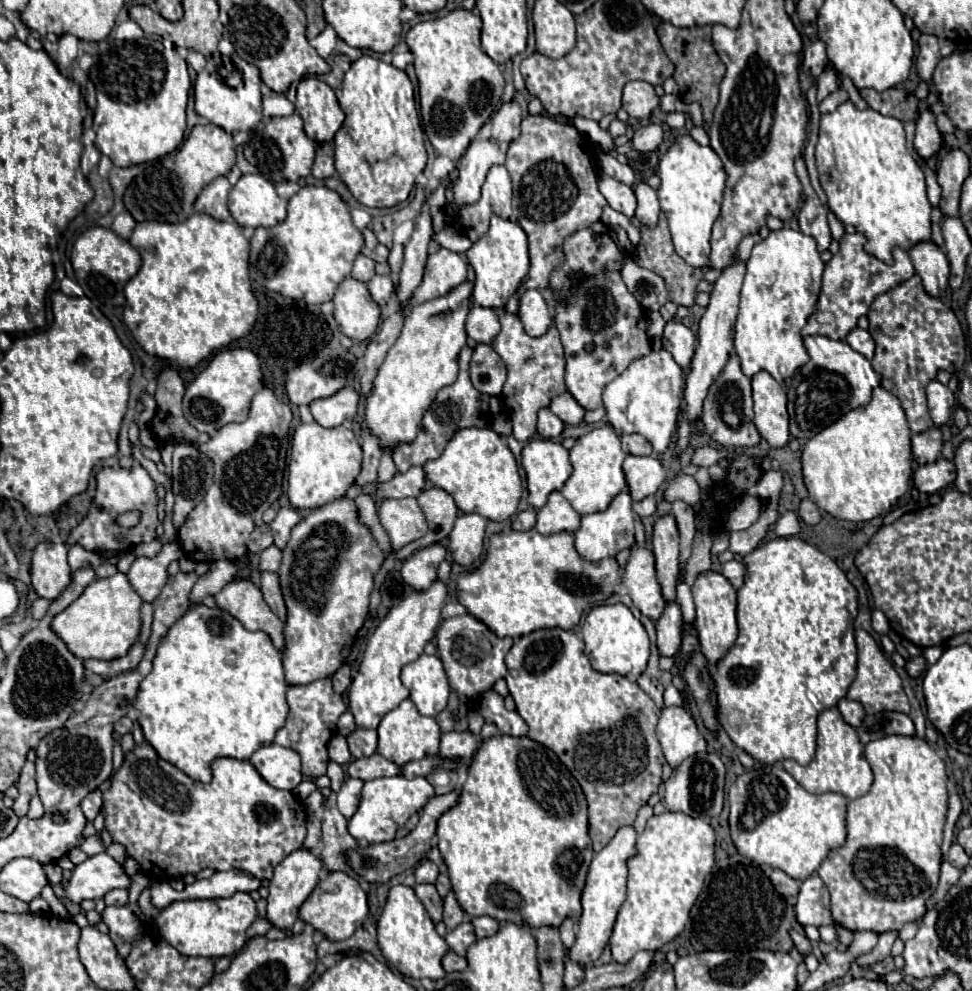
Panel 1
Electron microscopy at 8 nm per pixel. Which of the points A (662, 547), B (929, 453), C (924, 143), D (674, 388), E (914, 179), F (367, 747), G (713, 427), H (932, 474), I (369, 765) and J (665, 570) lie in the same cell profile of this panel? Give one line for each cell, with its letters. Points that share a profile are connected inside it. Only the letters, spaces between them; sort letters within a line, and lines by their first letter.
A J
B
C
D
E
F
G
H
I

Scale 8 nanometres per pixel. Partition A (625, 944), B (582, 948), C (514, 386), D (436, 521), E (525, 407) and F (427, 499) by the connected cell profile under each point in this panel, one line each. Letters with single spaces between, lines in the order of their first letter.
A
B
C E
D F

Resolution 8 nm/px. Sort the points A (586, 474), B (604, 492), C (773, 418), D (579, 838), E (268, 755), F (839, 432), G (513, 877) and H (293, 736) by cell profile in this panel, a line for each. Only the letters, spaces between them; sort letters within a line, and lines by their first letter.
A B
C
D G
E
F
H

